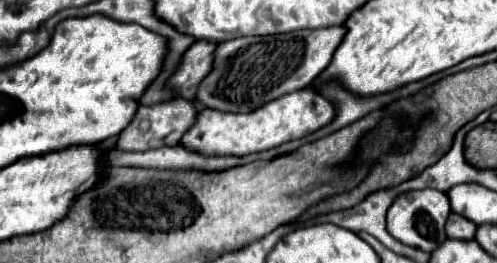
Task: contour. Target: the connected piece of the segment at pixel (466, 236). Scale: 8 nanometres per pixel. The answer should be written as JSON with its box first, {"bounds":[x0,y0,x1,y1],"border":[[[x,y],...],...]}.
{"bounds":[446,212,476,240],"border":[[[450,212],[446,220],[446,234],[448,238],[456,238],[456,240],[472,240],[476,234],[476,224],[466,220],[464,216],[458,216],[456,212]]]}

